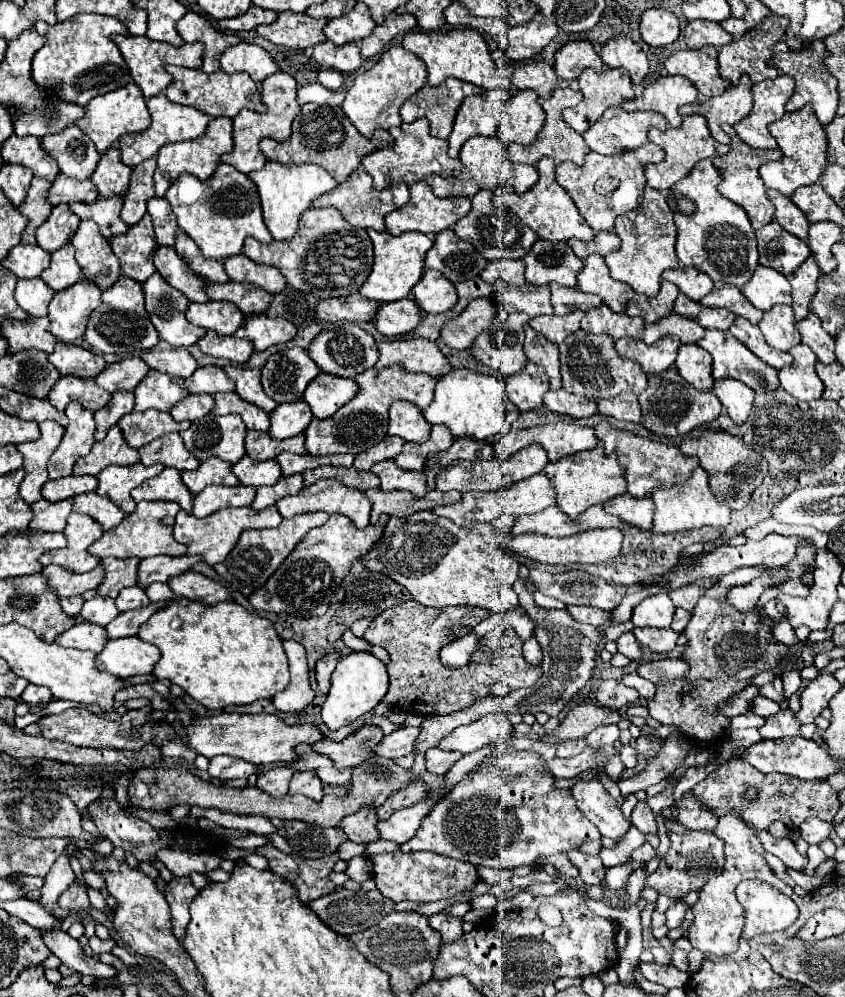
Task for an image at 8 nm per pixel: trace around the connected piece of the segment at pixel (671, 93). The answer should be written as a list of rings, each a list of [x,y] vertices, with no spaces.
[[[662,76],[650,86],[644,88],[642,96],[632,98],[628,102],[622,102],[624,110],[652,110],[666,116],[672,128],[678,128],[682,122],[682,116],[678,114],[678,108],[684,104],[694,102],[698,96],[698,90],[688,82],[684,76]]]

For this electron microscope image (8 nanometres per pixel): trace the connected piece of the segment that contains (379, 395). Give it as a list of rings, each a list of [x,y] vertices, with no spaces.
[[[394,364],[382,370],[366,370],[356,376],[356,382],[360,386],[360,392],[352,402],[340,408],[332,418],[312,420],[308,424],[308,430],[304,430],[306,450],[310,454],[322,456],[322,454],[340,454],[340,452],[342,454],[366,452],[368,448],[372,448],[376,442],[380,442],[386,436],[390,404],[394,400],[408,400],[420,408],[426,408],[434,398],[434,386],[438,380],[428,374],[408,372],[402,366]]]

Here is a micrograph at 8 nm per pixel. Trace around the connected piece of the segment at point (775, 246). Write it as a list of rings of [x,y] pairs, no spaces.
[[[778,222],[756,230],[760,264],[774,268],[782,274],[792,274],[808,256],[810,248],[804,240],[786,232]]]

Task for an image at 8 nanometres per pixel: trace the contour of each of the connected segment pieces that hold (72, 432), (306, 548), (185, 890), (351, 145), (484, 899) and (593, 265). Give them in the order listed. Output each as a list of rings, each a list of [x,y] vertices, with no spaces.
[[[70,402],[66,408],[68,426],[64,432],[58,450],[48,460],[48,474],[52,480],[64,478],[72,474],[72,466],[80,456],[86,456],[92,450],[94,440],[94,412],[80,406],[78,402]]]
[[[332,514],[324,526],[310,530],[310,534],[296,544],[296,550],[292,550],[292,554],[278,566],[276,574],[272,574],[272,578],[268,578],[268,582],[256,590],[252,598],[248,598],[250,604],[258,610],[286,612],[300,618],[326,614],[330,598],[338,590],[342,578],[348,574],[350,564],[354,564],[356,558],[366,554],[378,542],[388,518],[388,514],[380,514],[376,524],[368,524],[364,530],[360,530],[352,526],[348,516]]]
[[[172,878],[166,884],[164,898],[172,910],[172,926],[174,926],[174,936],[178,940],[182,940],[186,934],[186,926],[190,922],[188,906],[196,894],[198,894],[198,890],[192,886],[192,882],[188,878]]]
[[[306,104],[302,106],[300,114],[294,120],[292,136],[286,142],[276,142],[272,138],[262,138],[260,150],[268,160],[276,160],[282,164],[304,164],[312,162],[328,170],[336,182],[344,182],[352,170],[358,168],[360,160],[370,154],[372,150],[378,148],[388,148],[394,144],[392,136],[386,130],[376,130],[374,138],[368,140],[364,138],[354,124],[346,118],[340,106],[316,106],[316,104]]]
[[[482,894],[482,896],[474,898],[474,902],[472,902],[472,908],[474,908],[474,910],[480,910],[480,908],[488,908],[488,910],[494,910],[495,907],[496,896],[492,896],[492,894]]]
[[[590,254],[584,260],[576,282],[582,292],[598,294],[614,312],[624,312],[626,302],[634,296],[634,290],[626,282],[616,282],[614,278],[610,278],[608,266],[600,254]]]

